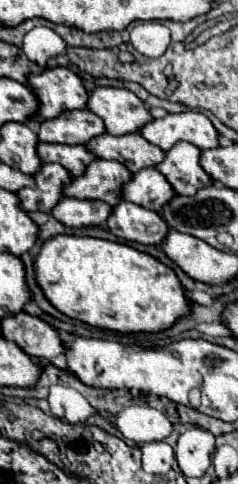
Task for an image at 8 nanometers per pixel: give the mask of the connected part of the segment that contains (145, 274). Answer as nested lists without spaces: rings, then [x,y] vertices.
[[[57,234],[45,240],[33,258],[35,282],[65,316],[115,332],[159,332],[189,312],[175,272],[127,244]]]

